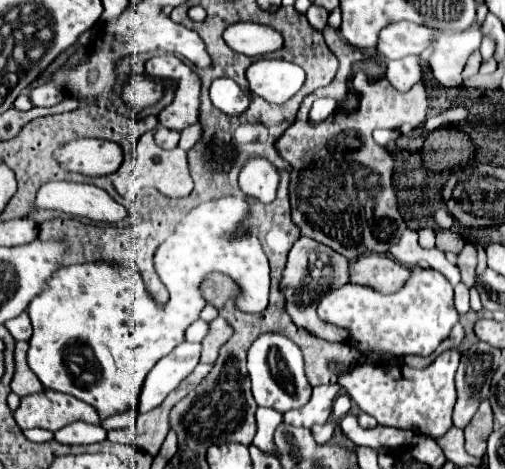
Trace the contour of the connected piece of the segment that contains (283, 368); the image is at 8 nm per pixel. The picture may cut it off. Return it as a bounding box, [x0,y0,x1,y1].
[248,335,312,411]

